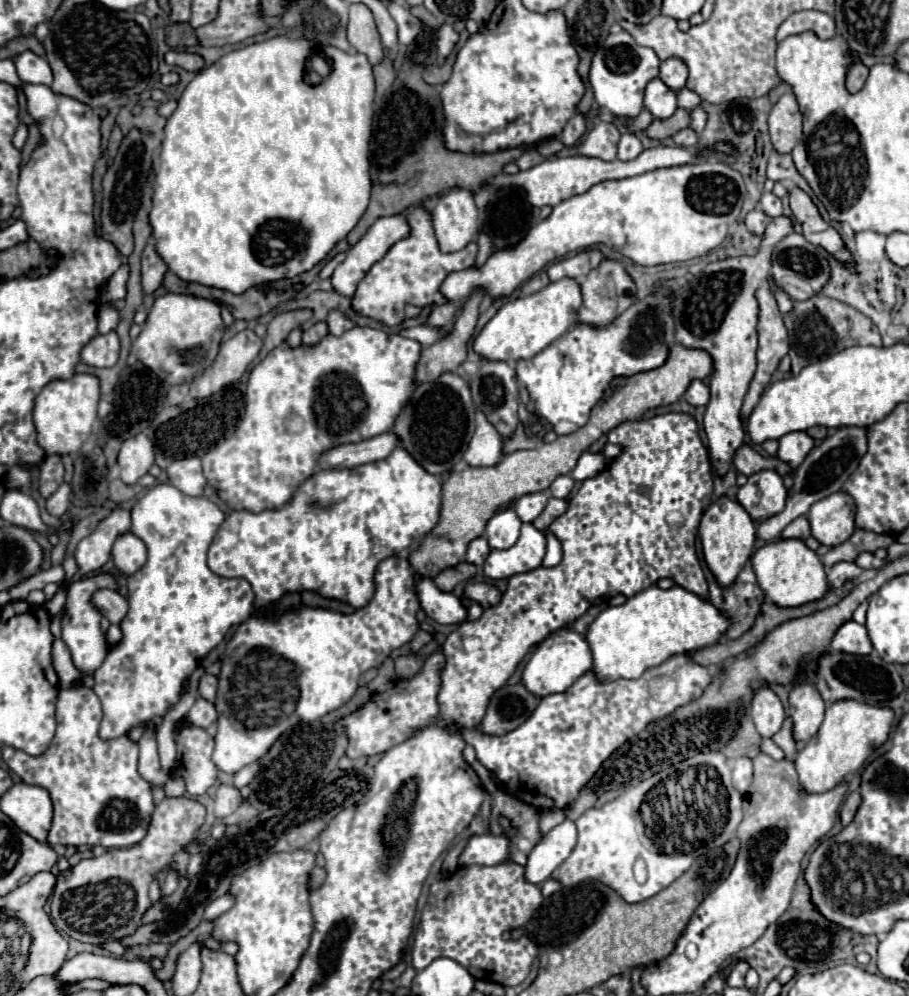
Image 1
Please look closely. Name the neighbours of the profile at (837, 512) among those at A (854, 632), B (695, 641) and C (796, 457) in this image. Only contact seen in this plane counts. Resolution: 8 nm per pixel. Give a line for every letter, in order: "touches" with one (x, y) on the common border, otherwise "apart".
A: apart
B: apart
C: apart

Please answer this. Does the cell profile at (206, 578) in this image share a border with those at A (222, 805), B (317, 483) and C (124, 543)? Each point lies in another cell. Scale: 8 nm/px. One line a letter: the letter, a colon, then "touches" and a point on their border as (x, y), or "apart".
A: apart
B: touches (228, 576)
C: touches (146, 551)

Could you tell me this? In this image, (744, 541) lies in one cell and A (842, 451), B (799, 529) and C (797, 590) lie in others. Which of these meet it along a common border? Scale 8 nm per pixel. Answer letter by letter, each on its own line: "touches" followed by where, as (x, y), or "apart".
A: touches (755, 533)
B: apart
C: touches (752, 552)

